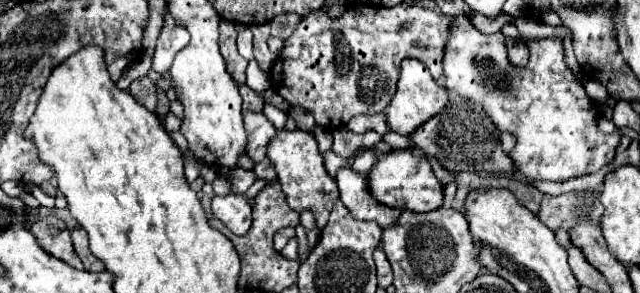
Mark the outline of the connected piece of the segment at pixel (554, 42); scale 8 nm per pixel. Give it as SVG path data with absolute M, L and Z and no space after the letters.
M456 17L456 23L452 27L446 53L444 53L444 75L446 75L446 87L458 91L458 95L468 97L476 103L484 105L484 111L494 121L494 125L500 131L514 133L518 137L516 147L508 153L514 161L514 167L524 173L530 179L544 179L544 181L568 181L572 177L596 173L604 165L612 163L616 155L616 147L620 145L622 131L616 129L614 133L602 133L598 129L598 107L596 101L592 101L584 85L576 79L572 69L564 61L564 47L560 37L542 37L528 41L530 49L530 61L524 69L514 67L508 61L506 47L504 47L504 35L484 35L480 33L468 17Z

